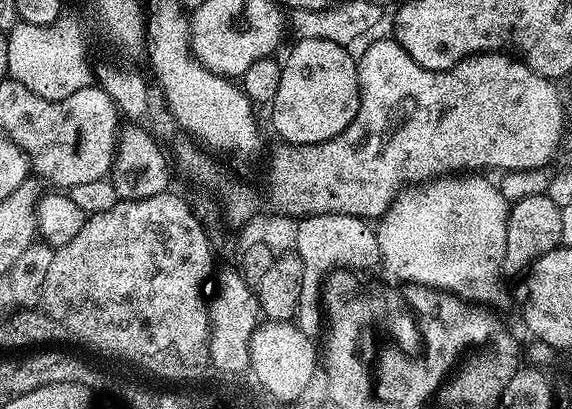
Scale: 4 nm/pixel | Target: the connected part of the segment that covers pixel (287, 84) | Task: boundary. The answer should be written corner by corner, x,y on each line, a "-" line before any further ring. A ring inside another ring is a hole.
304,38
297,39
297,44
288,52
288,57
283,57
280,69
282,70
282,78
278,81
278,94
274,94
270,111
272,111
272,128
281,136
285,145
293,144
321,144
330,138
334,138
338,134
342,134
342,130
346,130
346,126
350,126
350,122
354,122
354,114
358,114
358,106
360,105
360,87
358,86
358,70
356,69
357,57
351,56
349,49
335,42
328,42
324,38

